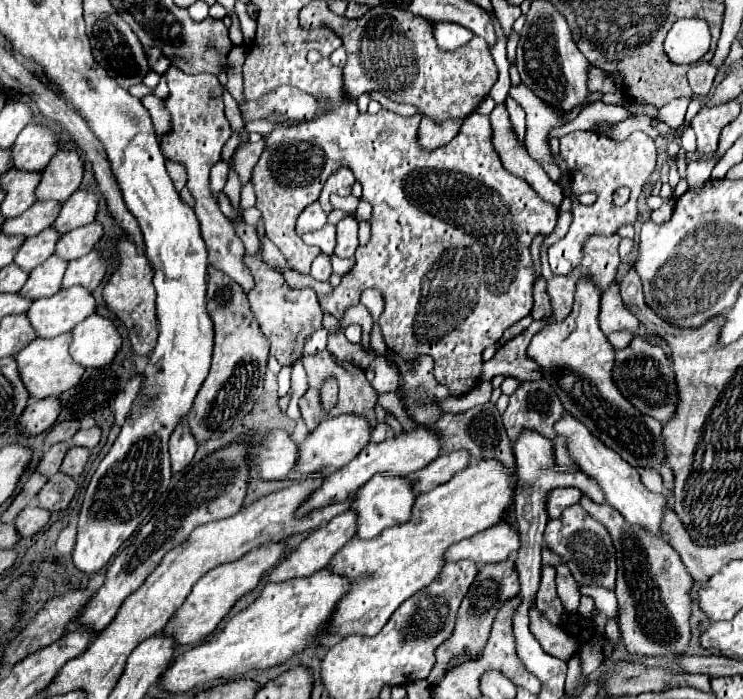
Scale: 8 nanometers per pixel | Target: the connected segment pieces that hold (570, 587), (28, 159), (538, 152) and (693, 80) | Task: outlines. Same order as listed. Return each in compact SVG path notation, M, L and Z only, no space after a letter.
M547 547L542 550L542 563L553 565L556 568L556 588L557 594L566 612L577 611L581 594L578 590L578 583L571 572L563 564L561 558L551 552Z
M29 124L19 132L11 148L13 166L27 172L41 172L49 164L51 156L59 150L59 140L61 136L55 130Z
M517 84L511 86L509 96L513 100L517 100L521 104L521 108L527 114L527 134L525 134L525 146L527 152L533 160L539 162L539 166L547 172L547 176L563 190L561 186L561 168L553 158L551 146L549 146L549 132L553 128L563 126L565 122L573 120L583 108L578 106L565 116L561 116L561 112L557 112L557 108L549 108L549 104L545 104L539 96L535 96L525 84Z
M697 66L693 68L687 76L689 76L689 86L691 90L699 96L699 94L707 94L709 88L711 88L711 82L717 74L717 68L709 68L709 66Z

